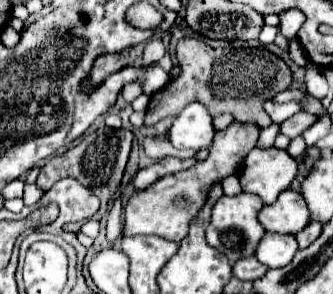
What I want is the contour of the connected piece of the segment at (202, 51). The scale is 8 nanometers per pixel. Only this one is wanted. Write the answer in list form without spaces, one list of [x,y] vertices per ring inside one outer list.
[[[181,38],[177,42],[177,60],[181,74],[151,96],[145,126],[177,116],[189,102],[203,102],[213,116],[231,112],[239,122],[257,122],[267,128],[271,118],[263,110],[263,102],[291,86],[289,66],[267,48],[211,48],[197,38]]]

